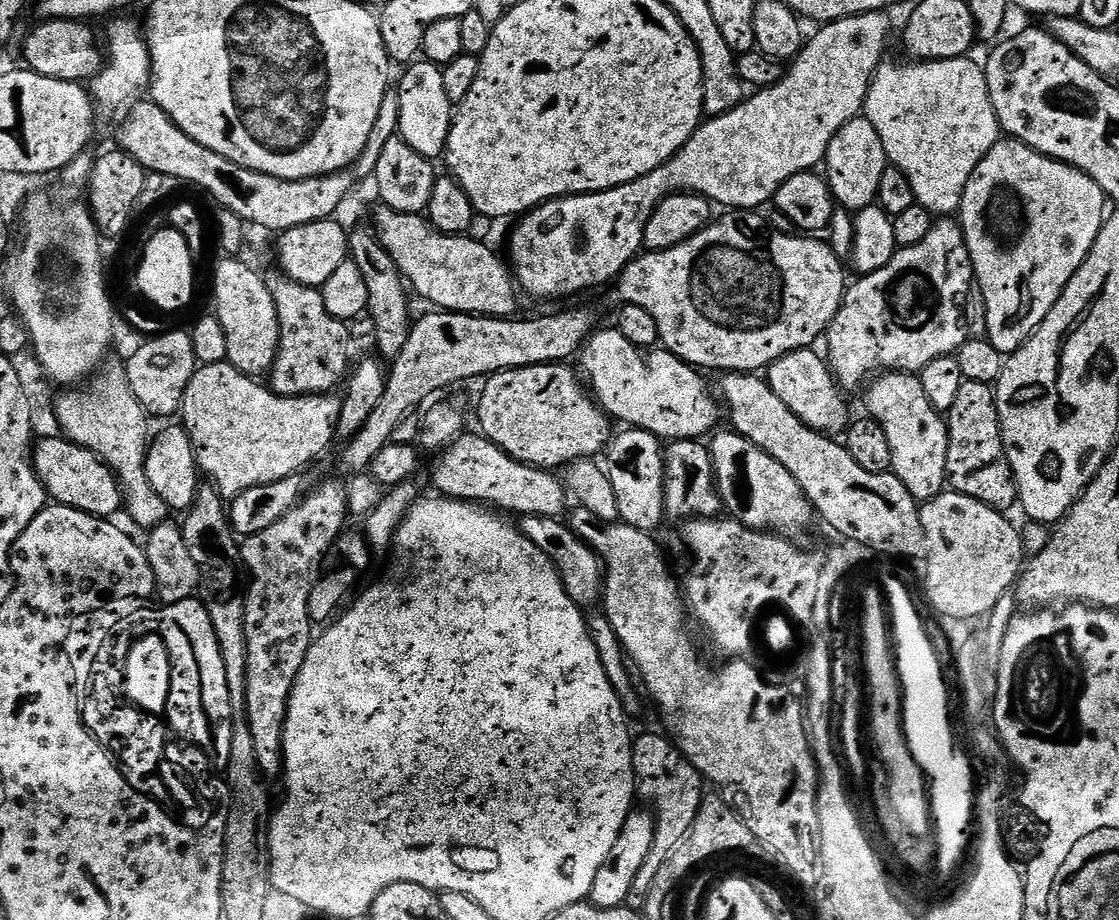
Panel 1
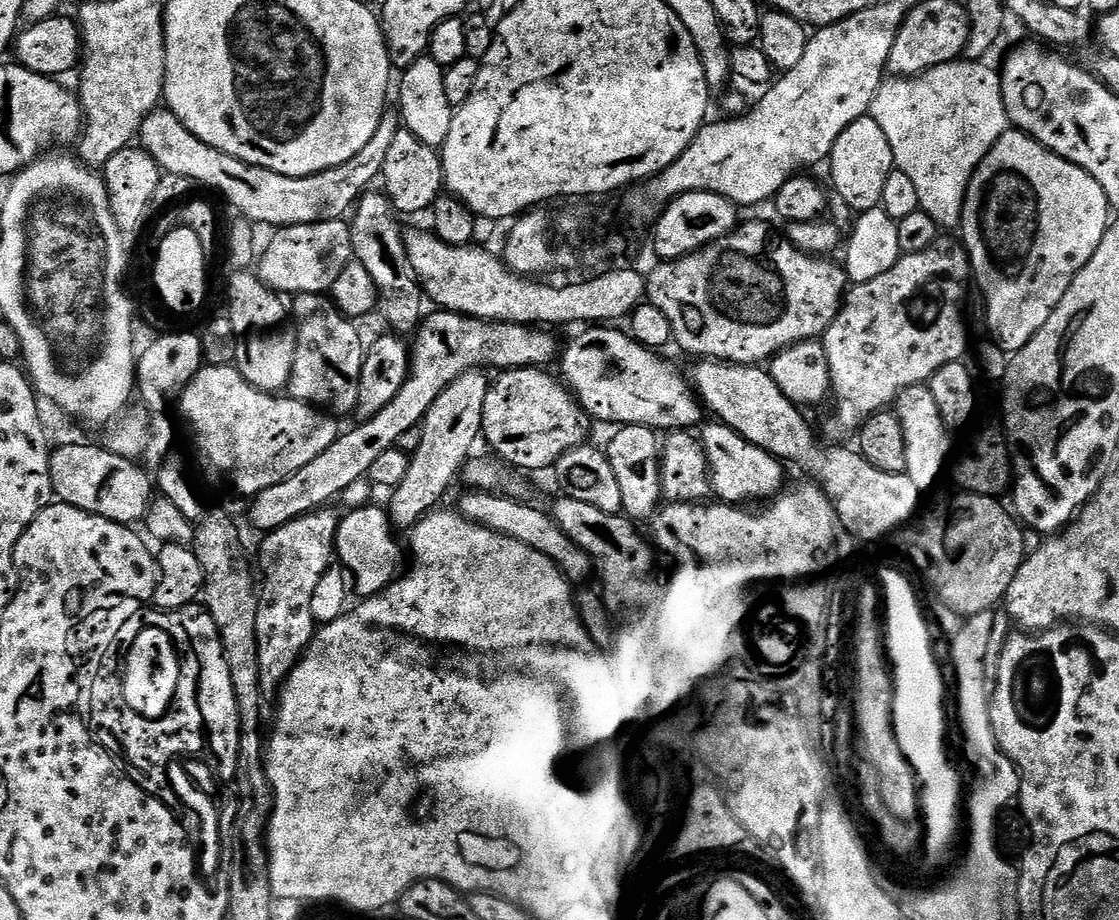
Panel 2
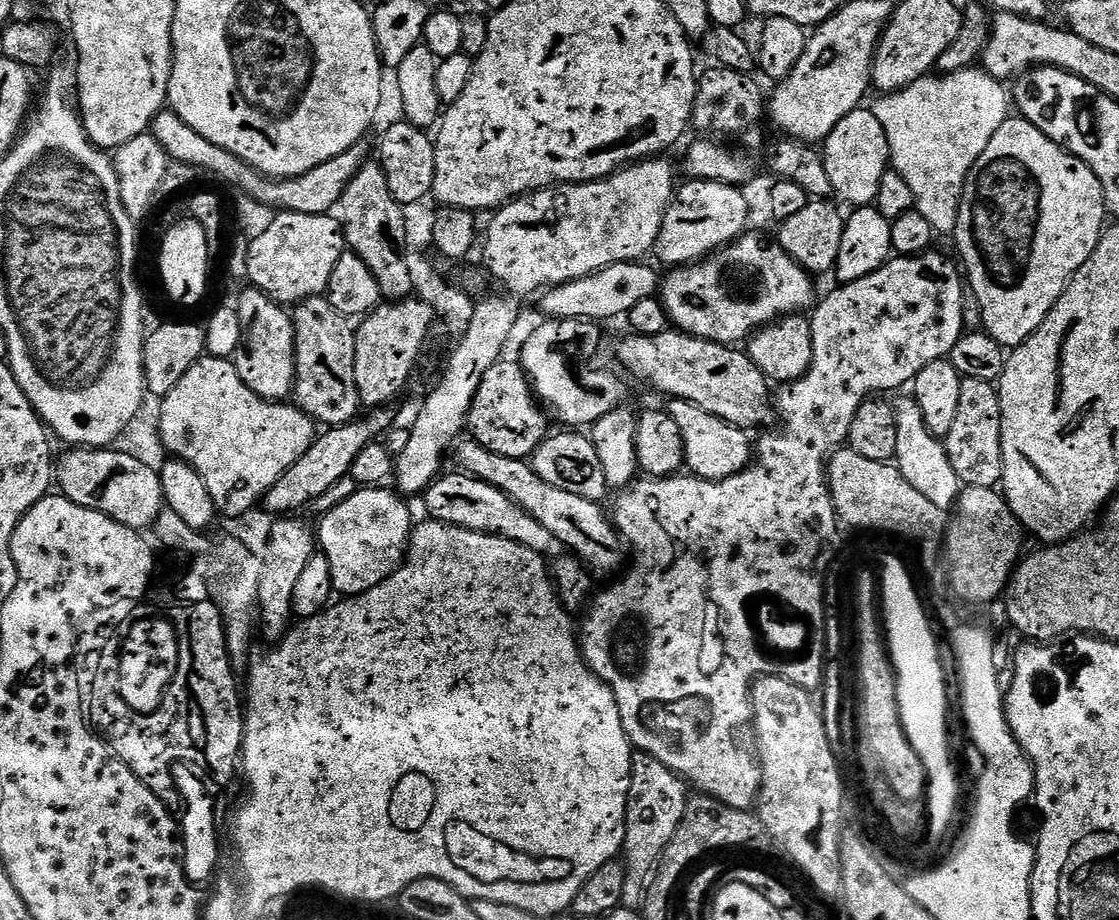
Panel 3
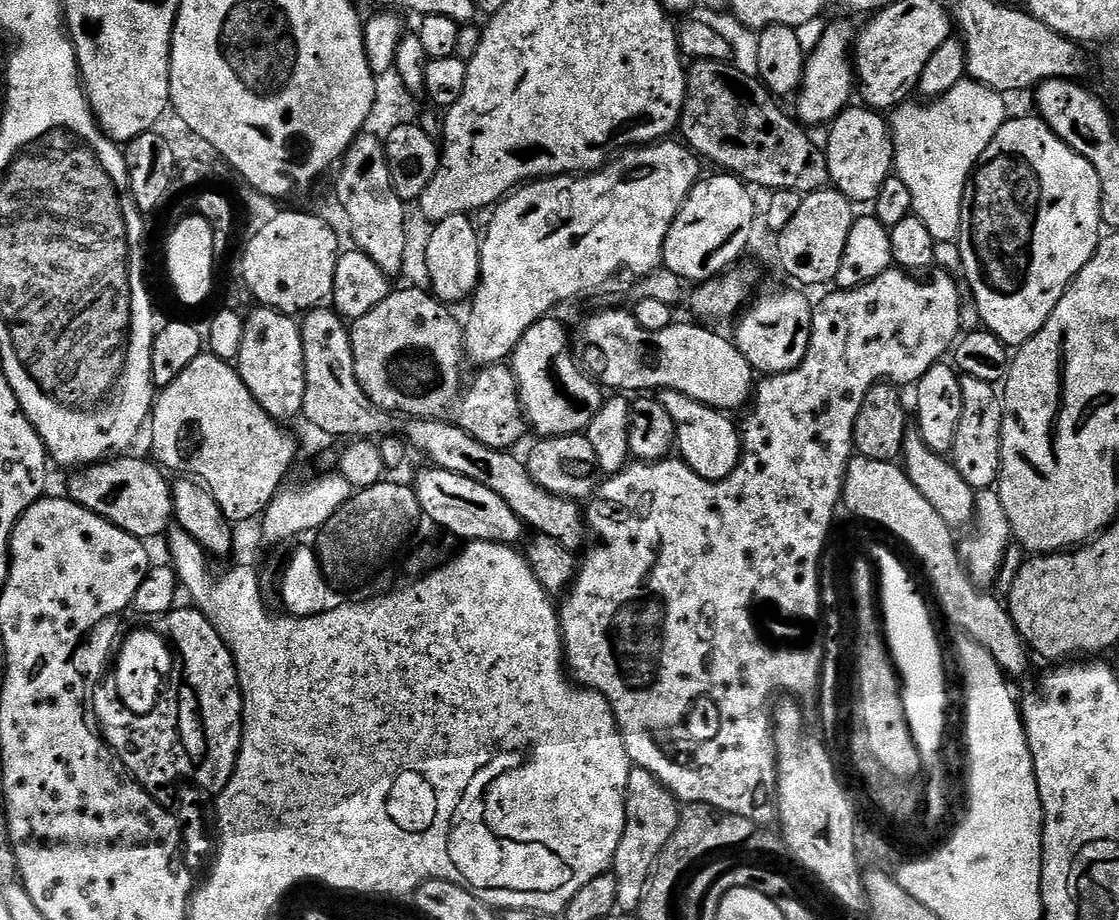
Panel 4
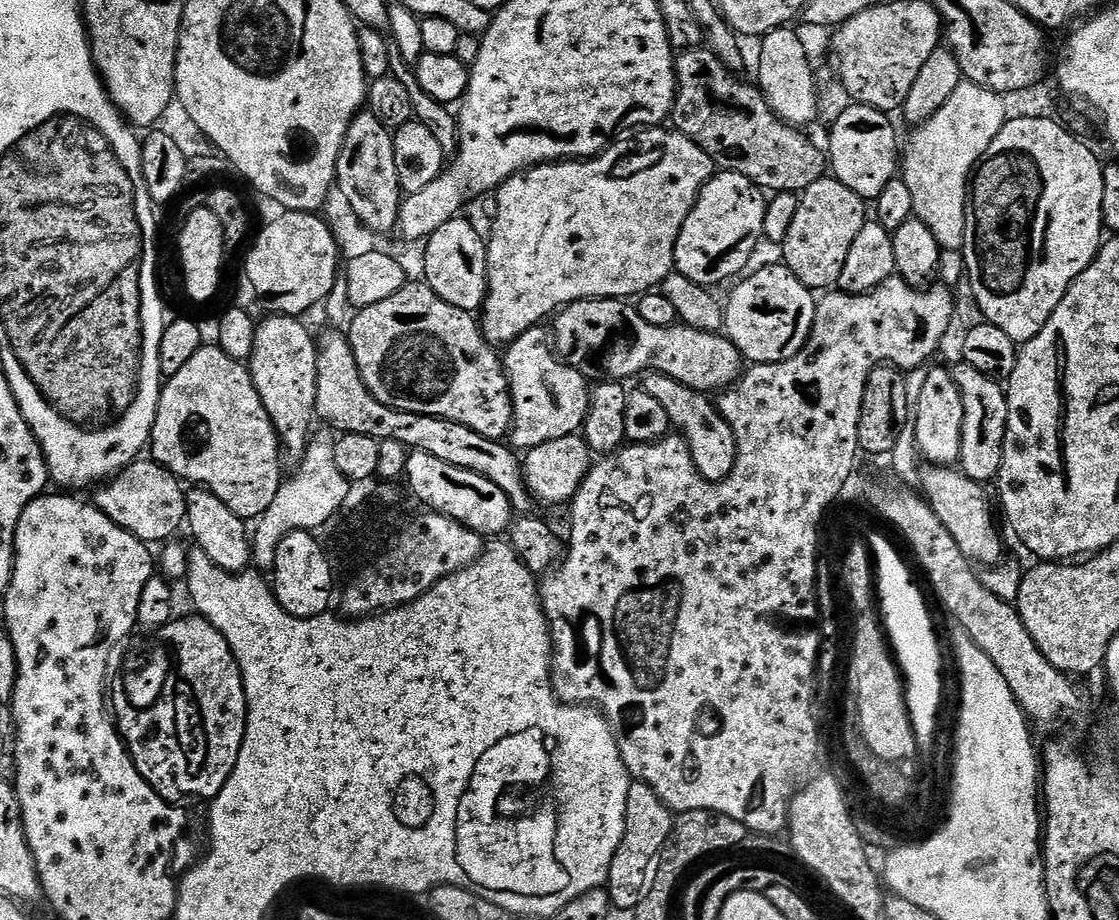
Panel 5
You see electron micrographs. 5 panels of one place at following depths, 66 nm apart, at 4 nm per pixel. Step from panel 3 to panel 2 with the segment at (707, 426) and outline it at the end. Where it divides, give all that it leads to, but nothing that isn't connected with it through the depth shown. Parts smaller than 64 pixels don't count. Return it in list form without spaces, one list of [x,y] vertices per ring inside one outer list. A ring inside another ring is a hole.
[[[719,422],[711,423],[703,425],[704,433],[699,433],[698,439],[703,445],[705,458],[708,461],[712,492],[720,495],[717,497],[721,501],[733,506],[743,505],[747,501],[744,500],[747,496],[766,498],[775,493],[776,486],[784,480],[781,461],[739,436],[734,429],[727,428]]]

